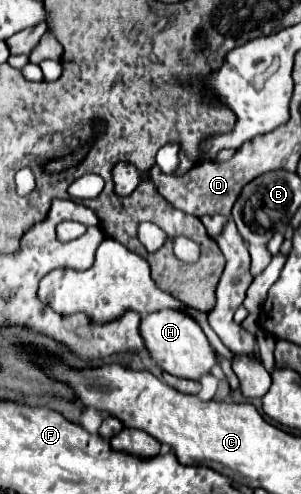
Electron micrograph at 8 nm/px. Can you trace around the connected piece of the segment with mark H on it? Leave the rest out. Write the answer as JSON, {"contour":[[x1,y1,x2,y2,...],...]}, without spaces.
{"contour":[[162,309,148,315,146,319,142,319,140,333,146,341,146,349,150,351,150,355,154,355,160,367,170,375,176,375,182,379,200,379,202,375,210,373,212,367,216,367,220,361,220,355,210,345,202,327,182,311]]}

